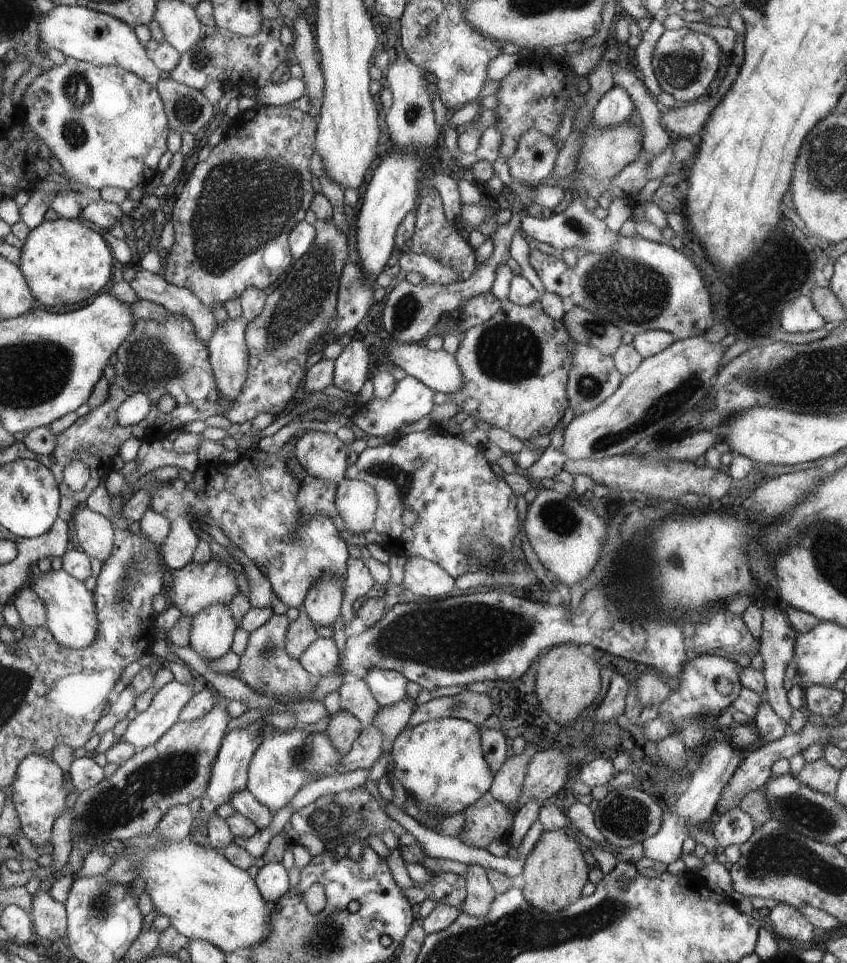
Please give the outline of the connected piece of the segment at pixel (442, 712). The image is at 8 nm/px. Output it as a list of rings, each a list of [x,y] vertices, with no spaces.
[[[471,691],[438,697],[426,704],[415,705],[407,726],[416,726],[442,717],[454,717],[480,725],[492,714],[492,704],[490,696]]]

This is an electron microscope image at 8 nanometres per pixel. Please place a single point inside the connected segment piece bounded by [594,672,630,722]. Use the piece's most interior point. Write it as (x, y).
(614, 704)

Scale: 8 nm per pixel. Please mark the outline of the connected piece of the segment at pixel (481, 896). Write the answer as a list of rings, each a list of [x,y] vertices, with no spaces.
[[[478,864],[467,865],[468,872],[464,876],[467,882],[467,895],[462,910],[470,916],[482,918],[488,914],[490,904],[496,898],[495,890],[486,876],[486,869]]]

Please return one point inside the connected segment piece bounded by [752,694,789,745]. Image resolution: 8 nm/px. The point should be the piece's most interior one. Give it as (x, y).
(770, 726)

